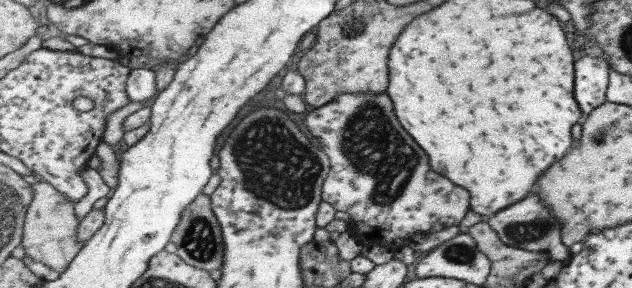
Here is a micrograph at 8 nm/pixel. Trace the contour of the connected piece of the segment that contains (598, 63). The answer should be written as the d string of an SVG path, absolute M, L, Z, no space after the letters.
M585 55L575 61L575 96L579 96L583 112L591 114L608 101L610 73L610 64L603 56Z

